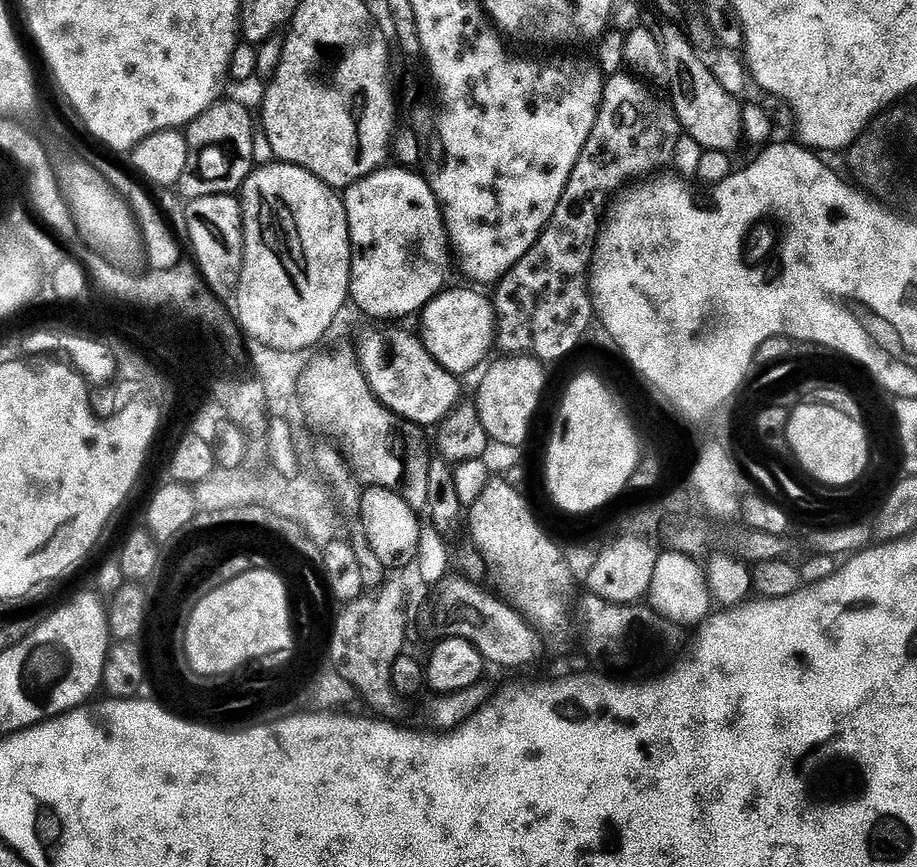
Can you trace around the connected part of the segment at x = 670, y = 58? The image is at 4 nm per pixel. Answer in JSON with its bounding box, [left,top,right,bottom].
[654,24,744,154]

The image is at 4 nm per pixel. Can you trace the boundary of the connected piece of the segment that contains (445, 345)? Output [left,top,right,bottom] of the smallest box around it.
[422,287,498,378]

